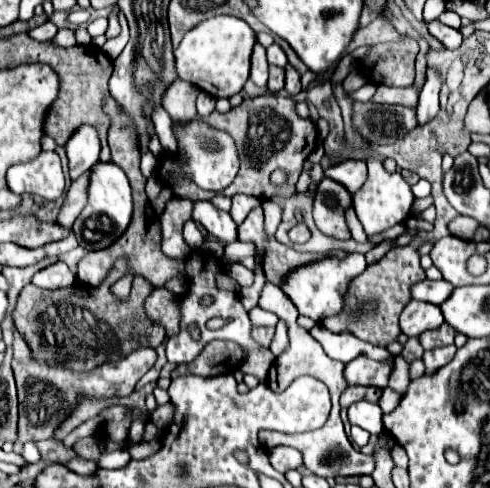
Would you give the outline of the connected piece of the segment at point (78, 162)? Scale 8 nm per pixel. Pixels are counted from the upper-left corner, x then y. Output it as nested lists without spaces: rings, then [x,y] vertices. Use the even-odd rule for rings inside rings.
[[[81,124],[65,144],[65,154],[69,160],[69,176],[77,180],[99,160],[99,136],[89,124]]]

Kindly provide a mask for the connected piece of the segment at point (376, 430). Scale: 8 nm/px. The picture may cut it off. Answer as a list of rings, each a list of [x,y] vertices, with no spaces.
[[[359,401],[349,406],[349,422],[355,426],[361,426],[369,434],[381,434],[383,432],[383,412],[377,404],[367,401]]]

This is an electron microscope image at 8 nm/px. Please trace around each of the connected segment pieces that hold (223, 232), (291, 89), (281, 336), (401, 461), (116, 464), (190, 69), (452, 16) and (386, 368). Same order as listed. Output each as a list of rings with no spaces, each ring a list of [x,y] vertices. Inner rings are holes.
[[[195,200],[193,202],[193,220],[199,222],[211,236],[223,242],[237,240],[237,224],[233,222],[231,214],[215,208],[211,202]]]
[[[287,64],[285,66],[285,90],[287,90],[287,94],[291,94],[291,96],[295,96],[299,90],[301,90],[301,82],[299,82],[299,72],[291,66],[291,64]]]
[[[283,320],[277,322],[277,332],[275,332],[275,338],[273,338],[273,344],[271,344],[271,352],[275,356],[279,356],[279,352],[283,352],[283,348],[287,348],[287,324]]]
[[[395,444],[395,446],[391,449],[391,457],[393,462],[395,462],[395,466],[401,466],[401,468],[404,469],[408,468],[408,456],[399,444]]]
[[[115,450],[115,452],[103,452],[101,458],[97,460],[97,466],[99,468],[109,468],[109,470],[117,470],[117,468],[123,468],[127,466],[131,460],[129,452],[127,450]]]
[[[211,16],[185,32],[175,50],[175,68],[181,80],[199,86],[215,98],[231,98],[241,92],[249,78],[249,58],[255,44],[255,32],[245,20],[235,16]]]
[[[449,10],[444,11],[439,16],[438,20],[441,23],[443,23],[443,24],[445,24],[445,25],[447,25],[451,28],[455,28],[457,30],[459,30],[460,27],[461,27],[461,18],[460,18],[460,16],[457,13],[451,12]]]
[[[359,356],[347,364],[345,378],[349,384],[385,388],[393,368],[395,368],[393,362],[377,362],[367,356]]]

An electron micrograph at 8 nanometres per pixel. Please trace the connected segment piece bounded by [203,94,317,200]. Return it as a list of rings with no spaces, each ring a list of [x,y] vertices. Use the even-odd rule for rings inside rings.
[[[263,94],[257,98],[245,98],[239,106],[231,108],[229,112],[221,114],[221,112],[213,112],[211,116],[203,118],[207,120],[207,124],[211,124],[213,128],[223,128],[225,132],[229,132],[239,148],[239,158],[241,158],[241,168],[237,178],[233,180],[231,186],[227,186],[223,192],[223,196],[235,196],[235,194],[249,194],[255,196],[259,200],[271,200],[271,198],[285,198],[285,196],[293,196],[295,194],[295,182],[301,174],[301,166],[305,162],[305,158],[315,150],[317,146],[317,128],[309,118],[301,118],[295,112],[295,100],[291,96],[275,96],[275,94]],[[273,170],[283,170],[287,174],[287,182],[283,186],[275,186],[271,184],[269,176]]]

